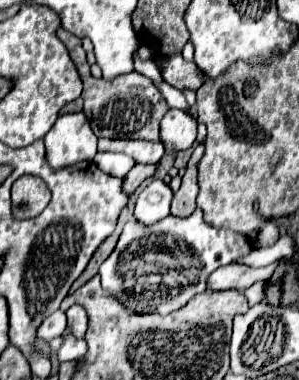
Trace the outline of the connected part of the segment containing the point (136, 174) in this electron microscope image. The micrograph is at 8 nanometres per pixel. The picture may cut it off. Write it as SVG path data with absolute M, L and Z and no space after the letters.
M135 164L129 174L123 178L123 192L131 194L147 176L153 176L157 166L141 166L141 164Z

